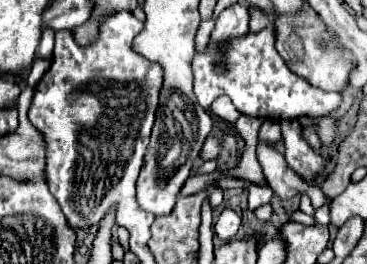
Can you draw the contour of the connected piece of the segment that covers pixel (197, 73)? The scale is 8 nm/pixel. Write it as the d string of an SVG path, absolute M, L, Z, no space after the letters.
M264 28L258 34L246 34L238 42L228 44L228 70L216 74L212 70L212 54L196 54L194 62L194 92L202 108L210 110L210 104L226 94L234 106L246 116L260 116L270 120L292 120L300 116L328 116L340 106L342 94L322 92L310 88L302 78L294 76L288 66L282 62L280 54L274 50L274 30Z

